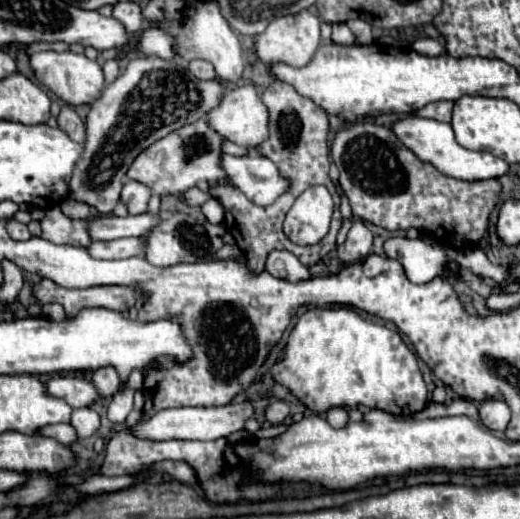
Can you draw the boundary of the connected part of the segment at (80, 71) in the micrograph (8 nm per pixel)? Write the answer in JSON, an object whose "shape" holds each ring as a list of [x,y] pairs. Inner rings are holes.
{"shape":[[[39,51],[29,57],[29,65],[41,85],[45,85],[51,93],[63,99],[69,105],[83,105],[91,103],[103,91],[103,71],[97,61],[87,59],[85,55],[77,55],[71,51],[57,53],[57,51]]]}

